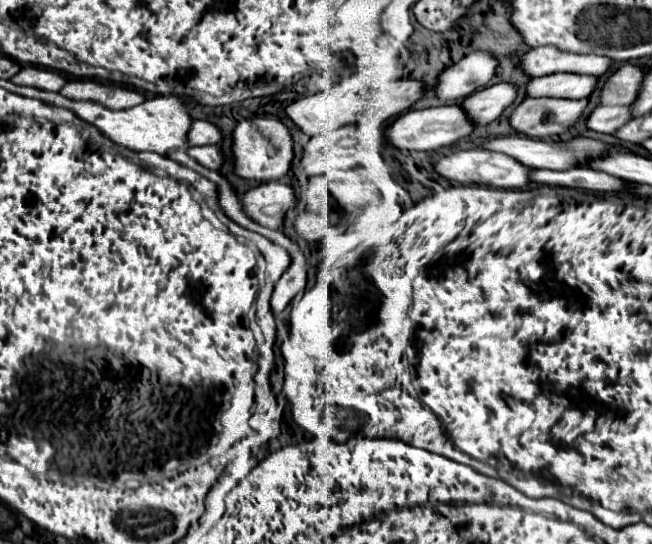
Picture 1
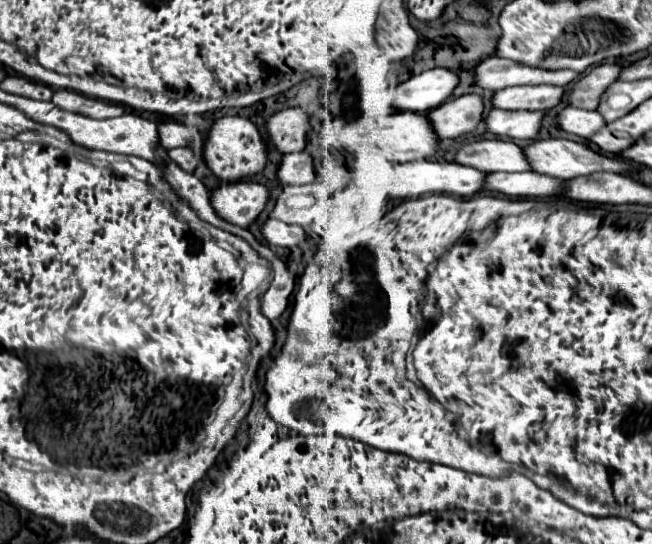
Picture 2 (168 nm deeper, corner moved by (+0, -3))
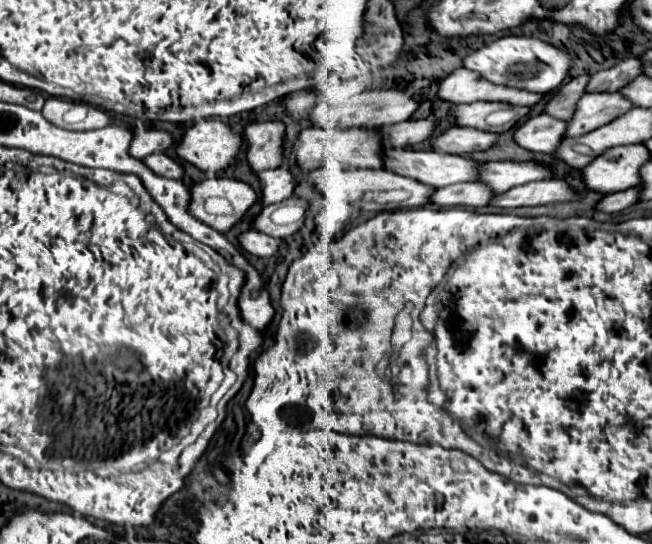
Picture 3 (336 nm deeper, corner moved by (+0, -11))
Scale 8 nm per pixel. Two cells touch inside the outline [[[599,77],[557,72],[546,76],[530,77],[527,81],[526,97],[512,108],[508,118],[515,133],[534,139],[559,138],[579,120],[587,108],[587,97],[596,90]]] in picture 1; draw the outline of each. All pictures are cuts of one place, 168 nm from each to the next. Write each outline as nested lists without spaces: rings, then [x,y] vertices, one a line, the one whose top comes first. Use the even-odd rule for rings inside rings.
[[[557,72],[546,76],[530,77],[527,81],[527,98],[587,99],[599,77]]]
[[[525,98],[508,118],[515,133],[534,139],[559,138],[585,112],[587,99]]]

